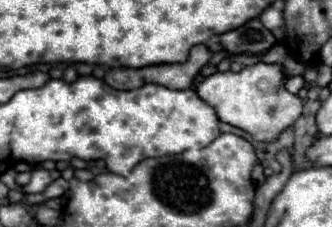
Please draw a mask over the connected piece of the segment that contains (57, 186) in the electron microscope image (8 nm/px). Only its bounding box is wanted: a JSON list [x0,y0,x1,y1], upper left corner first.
[42,178,68,200]

